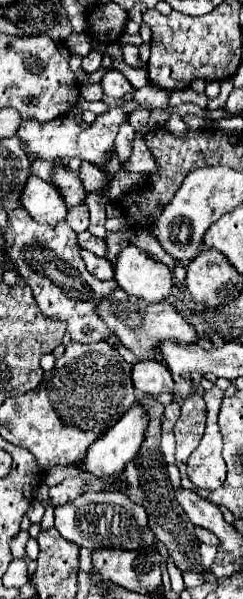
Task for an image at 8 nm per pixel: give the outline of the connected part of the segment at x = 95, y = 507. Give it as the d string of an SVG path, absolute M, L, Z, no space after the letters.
M121 490L115 492L85 492L77 500L65 506L55 508L55 528L57 532L77 546L99 550L99 548L117 548L117 550L147 550L149 546L157 548L157 540L147 524L147 512L141 504L131 502Z

